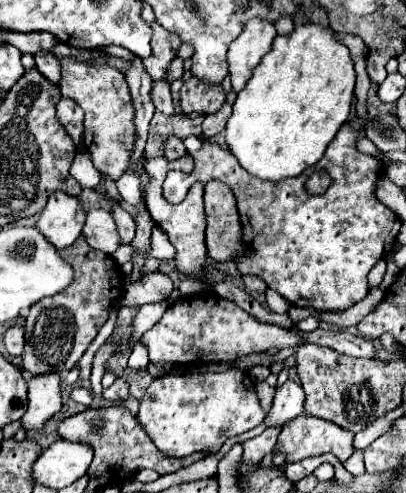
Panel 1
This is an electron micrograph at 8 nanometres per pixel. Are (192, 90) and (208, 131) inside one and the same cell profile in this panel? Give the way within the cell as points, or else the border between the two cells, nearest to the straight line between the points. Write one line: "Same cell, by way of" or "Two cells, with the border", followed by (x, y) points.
Two cells, with the border (204, 116), (217, 113), (223, 107), (223, 104), (226, 102), (226, 95)

